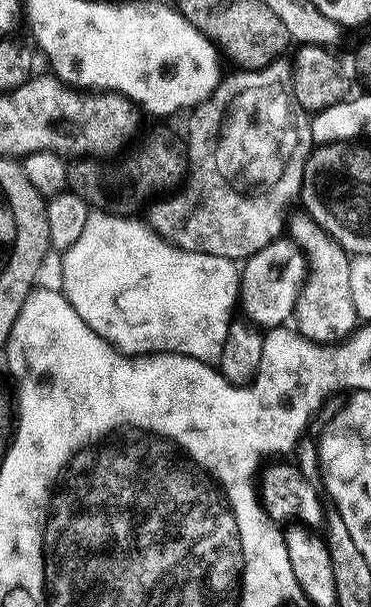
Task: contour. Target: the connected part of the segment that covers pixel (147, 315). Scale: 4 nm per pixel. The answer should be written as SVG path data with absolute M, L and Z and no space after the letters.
M93 212L90 213L87 225L83 227L83 232L79 235L79 240L75 240L75 244L71 244L69 250L64 251L61 262L61 283L60 289L63 291L65 298L70 302L71 308L75 310L77 315L85 323L93 329L93 331L101 338L108 340L113 346L125 349L129 352L168 352L171 347L181 344L185 340L183 330L187 332L187 328L183 328L183 286L187 286L193 274L197 274L195 280L199 280L199 270L211 270L211 268L239 268L236 261L231 265L225 266L225 258L215 256L213 258L197 258L196 248L186 248L181 244L174 244L167 238L161 237L156 234L144 221L140 222L137 226L129 226L129 216L122 216L116 212Z

